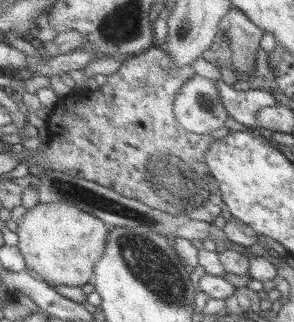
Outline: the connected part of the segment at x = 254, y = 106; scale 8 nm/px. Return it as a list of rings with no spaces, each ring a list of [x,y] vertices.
[[[221,79],[216,80],[215,84],[228,116],[243,125],[244,129],[253,128],[258,133],[262,133],[258,128],[256,115],[262,107],[276,106],[274,95],[262,89],[236,91],[234,86],[226,84]]]

